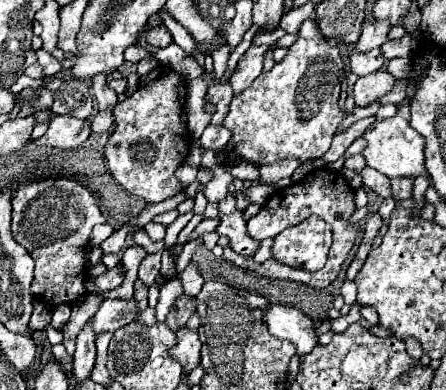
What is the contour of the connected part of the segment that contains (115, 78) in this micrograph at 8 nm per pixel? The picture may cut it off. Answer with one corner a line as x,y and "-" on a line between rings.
118,70
112,72
112,74
108,74
108,84
110,84
110,88
114,88
118,94
126,92
126,78
124,78

